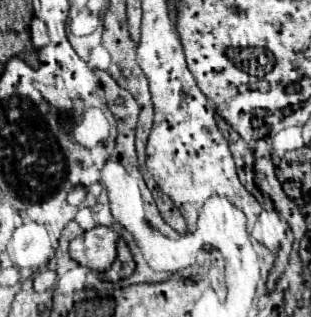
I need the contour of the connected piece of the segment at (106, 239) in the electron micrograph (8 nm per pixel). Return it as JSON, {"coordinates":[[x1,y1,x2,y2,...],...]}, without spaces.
{"coordinates":[[93,227,69,245,69,255,93,271,105,271,117,257,117,239,119,235,111,227]]}

